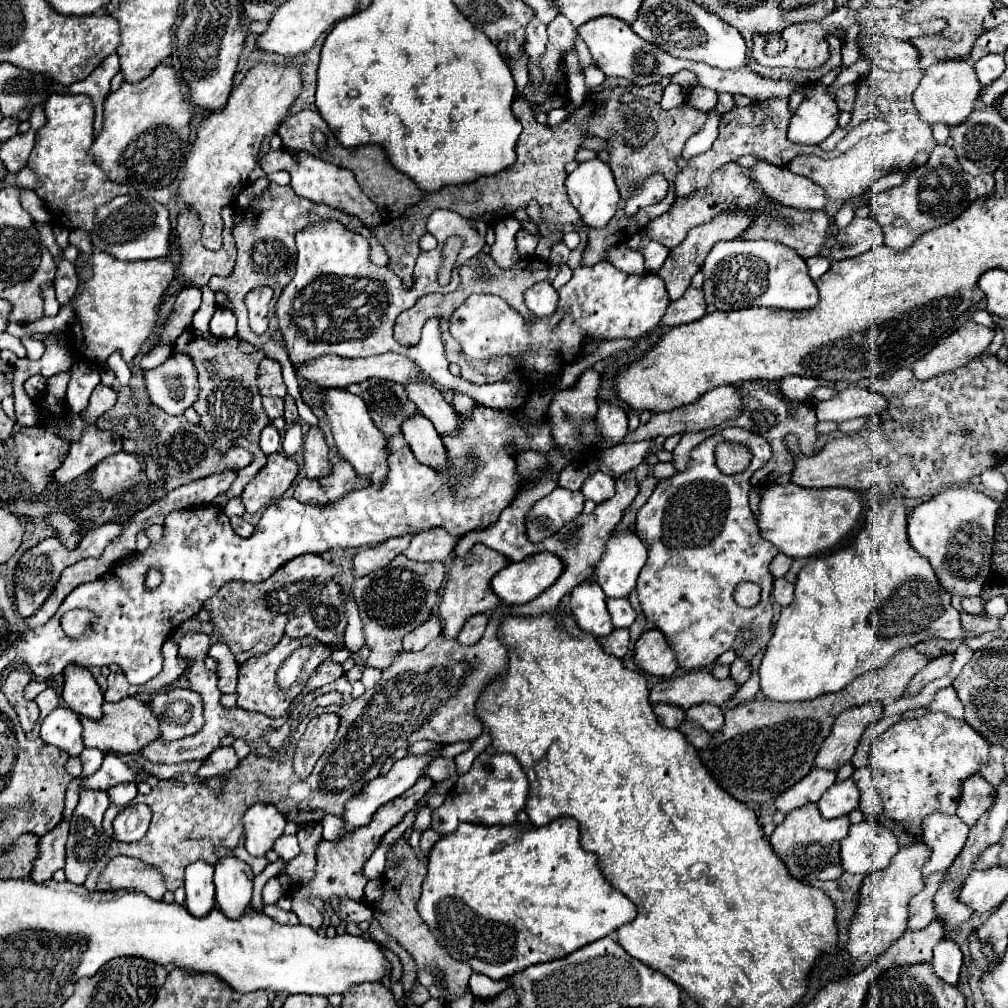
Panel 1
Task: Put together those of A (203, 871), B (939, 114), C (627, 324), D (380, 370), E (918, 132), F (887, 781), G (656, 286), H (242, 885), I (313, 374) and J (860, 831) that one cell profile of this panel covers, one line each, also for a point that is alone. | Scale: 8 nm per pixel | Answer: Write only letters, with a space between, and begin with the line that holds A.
A
B
C G
D I
E
F
H
J

